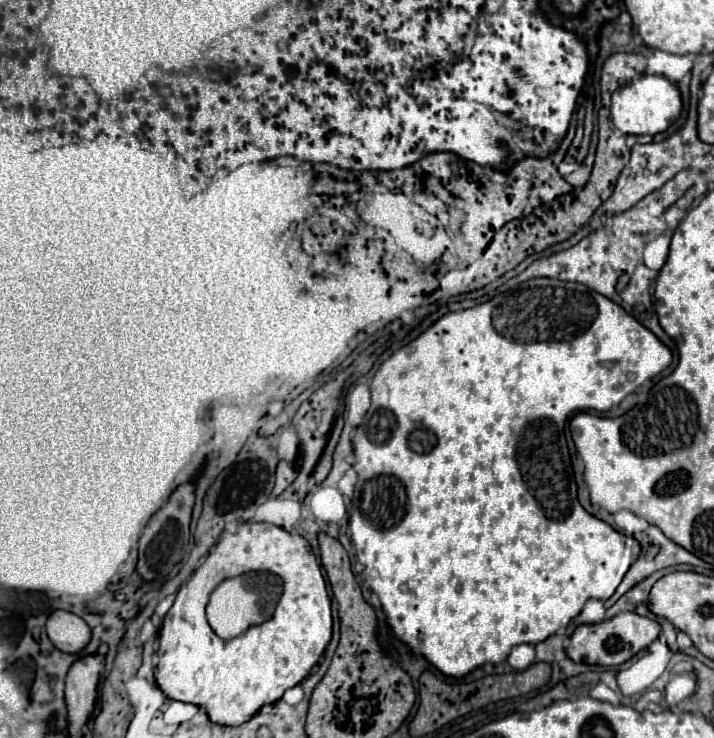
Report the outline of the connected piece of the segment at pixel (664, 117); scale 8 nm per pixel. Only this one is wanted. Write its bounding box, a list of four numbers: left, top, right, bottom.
[612,75,682,135]

